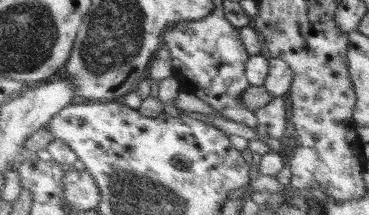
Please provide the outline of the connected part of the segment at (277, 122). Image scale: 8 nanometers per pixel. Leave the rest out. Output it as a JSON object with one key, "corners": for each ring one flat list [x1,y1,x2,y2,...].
{"corners":[[274,97,267,106,256,112,259,120,257,132,259,138,276,138,284,140,290,126,290,112,288,97]]}

